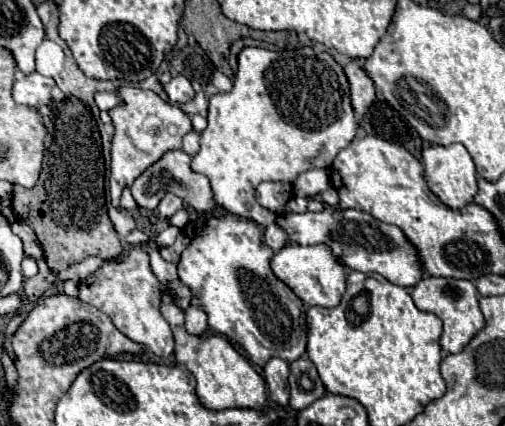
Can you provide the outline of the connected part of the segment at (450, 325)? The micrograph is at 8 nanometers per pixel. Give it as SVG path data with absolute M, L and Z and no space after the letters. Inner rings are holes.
M424 274L422 280L412 286L410 290L412 294L412 300L414 304L420 308L420 310L426 310L426 312L432 312L436 314L442 322L444 322L444 332L442 332L442 338L440 338L440 346L446 354L454 354L454 352L460 352L464 350L470 340L484 328L486 320L484 320L484 314L480 312L480 306L478 306L478 288L472 280L460 280L460 278L434 278L430 274Z

